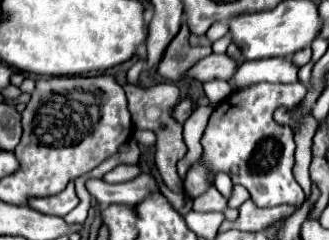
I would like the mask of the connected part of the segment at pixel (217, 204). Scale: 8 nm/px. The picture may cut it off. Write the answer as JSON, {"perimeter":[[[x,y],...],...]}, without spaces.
{"perimeter":[[[209,189],[201,197],[195,197],[193,199],[193,211],[201,211],[201,213],[219,211],[219,213],[224,214],[224,221],[234,221],[239,213],[237,209],[228,207],[227,200],[223,199],[221,193],[217,193],[217,189]]]}

